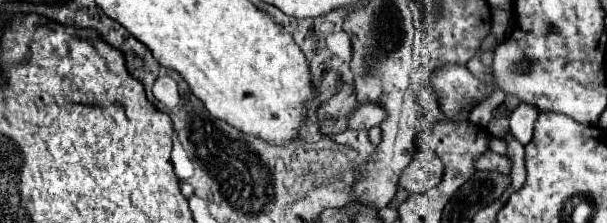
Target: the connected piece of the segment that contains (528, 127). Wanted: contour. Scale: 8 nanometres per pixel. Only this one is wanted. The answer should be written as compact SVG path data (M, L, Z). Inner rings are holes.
M522 102L510 116L510 130L512 130L512 136L522 142L524 146L532 140L534 136L534 122L538 118L540 110L538 106L534 104L528 104L528 102Z

